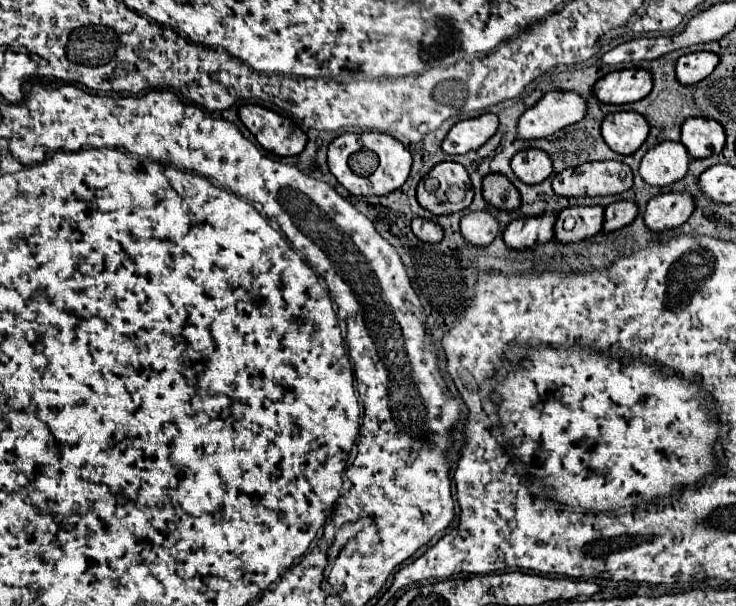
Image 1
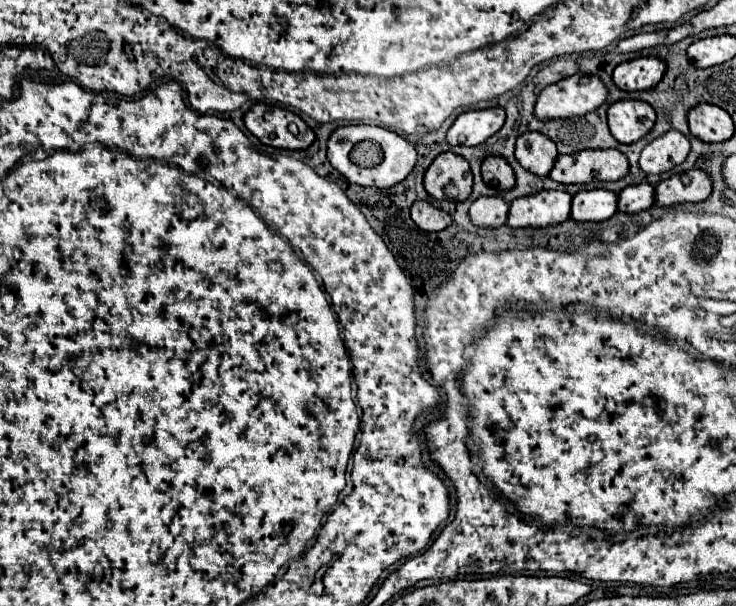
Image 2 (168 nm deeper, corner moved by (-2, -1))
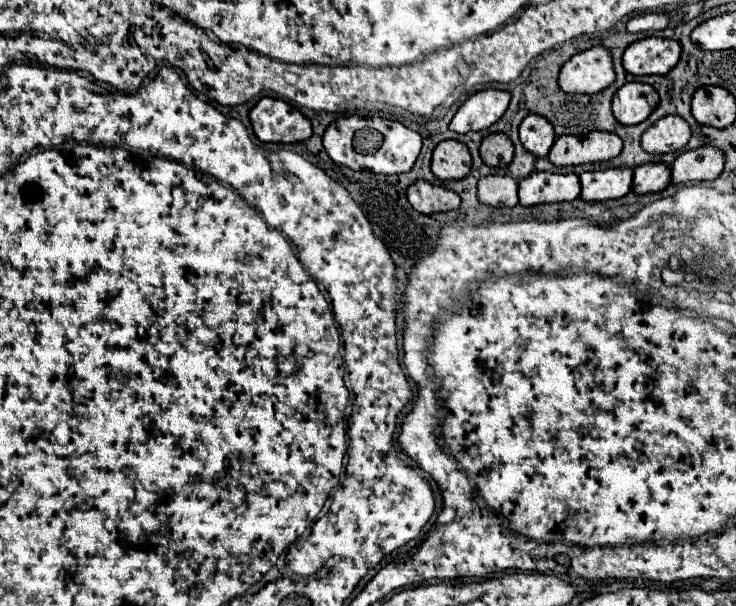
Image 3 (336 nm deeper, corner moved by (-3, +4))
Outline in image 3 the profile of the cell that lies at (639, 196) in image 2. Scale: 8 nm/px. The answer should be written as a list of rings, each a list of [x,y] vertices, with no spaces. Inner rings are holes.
[[[646,162],[634,168],[632,190],[640,194],[660,192],[670,184],[670,166],[662,162]]]

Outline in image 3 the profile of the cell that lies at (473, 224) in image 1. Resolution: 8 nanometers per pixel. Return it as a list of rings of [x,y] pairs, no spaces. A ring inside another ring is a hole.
[[[490,174],[478,180],[478,198],[488,206],[516,206],[518,204],[518,180],[514,176]]]

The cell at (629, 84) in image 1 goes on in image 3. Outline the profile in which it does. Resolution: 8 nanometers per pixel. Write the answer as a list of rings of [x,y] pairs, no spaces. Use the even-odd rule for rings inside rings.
[[[644,38],[630,44],[624,52],[624,68],[630,74],[666,74],[680,60],[682,46],[670,38]]]

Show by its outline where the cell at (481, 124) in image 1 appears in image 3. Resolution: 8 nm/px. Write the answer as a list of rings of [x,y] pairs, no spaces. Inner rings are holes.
[[[480,90],[472,94],[454,114],[450,122],[450,130],[458,134],[466,134],[470,130],[484,130],[500,120],[510,104],[510,92],[506,90]]]

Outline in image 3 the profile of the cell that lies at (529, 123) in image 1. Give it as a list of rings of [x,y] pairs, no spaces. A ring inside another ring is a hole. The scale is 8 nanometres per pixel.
[[[592,46],[572,56],[560,72],[560,88],[576,94],[596,94],[614,82],[610,50]]]

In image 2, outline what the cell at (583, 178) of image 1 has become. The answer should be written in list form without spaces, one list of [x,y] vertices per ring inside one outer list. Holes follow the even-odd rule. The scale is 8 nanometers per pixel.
[[[585,149],[573,155],[559,155],[549,177],[563,185],[591,181],[619,181],[629,173],[629,161],[617,149]]]

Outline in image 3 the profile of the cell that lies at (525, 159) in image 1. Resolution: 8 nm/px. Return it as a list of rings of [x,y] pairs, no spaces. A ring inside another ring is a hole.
[[[530,114],[520,124],[520,142],[534,156],[548,156],[552,144],[556,140],[552,124],[544,116]]]

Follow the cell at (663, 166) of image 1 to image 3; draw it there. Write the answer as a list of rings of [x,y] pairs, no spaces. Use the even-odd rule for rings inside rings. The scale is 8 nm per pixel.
[[[664,116],[642,134],[642,148],[650,154],[666,154],[684,148],[690,140],[690,126],[680,116]]]

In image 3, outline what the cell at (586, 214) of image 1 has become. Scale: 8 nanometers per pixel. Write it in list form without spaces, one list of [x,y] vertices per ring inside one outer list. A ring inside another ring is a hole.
[[[606,168],[606,170],[594,170],[584,172],[580,176],[582,180],[582,200],[610,200],[610,198],[622,198],[632,188],[632,168]]]

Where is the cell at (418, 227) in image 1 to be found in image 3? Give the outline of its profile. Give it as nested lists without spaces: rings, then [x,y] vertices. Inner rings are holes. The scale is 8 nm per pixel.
[[[416,180],[408,186],[408,202],[422,214],[446,212],[460,206],[460,196],[448,188],[430,184],[426,180]]]

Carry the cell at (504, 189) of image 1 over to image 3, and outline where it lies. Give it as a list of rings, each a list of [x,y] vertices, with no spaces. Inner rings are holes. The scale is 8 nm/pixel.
[[[502,132],[488,134],[480,144],[480,156],[486,166],[508,166],[512,154],[514,154],[512,140]]]

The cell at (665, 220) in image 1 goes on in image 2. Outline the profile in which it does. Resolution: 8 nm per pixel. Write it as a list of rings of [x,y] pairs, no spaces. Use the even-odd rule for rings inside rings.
[[[691,169],[681,175],[673,175],[655,187],[655,205],[669,207],[681,203],[701,203],[711,193],[711,179],[699,171]]]

